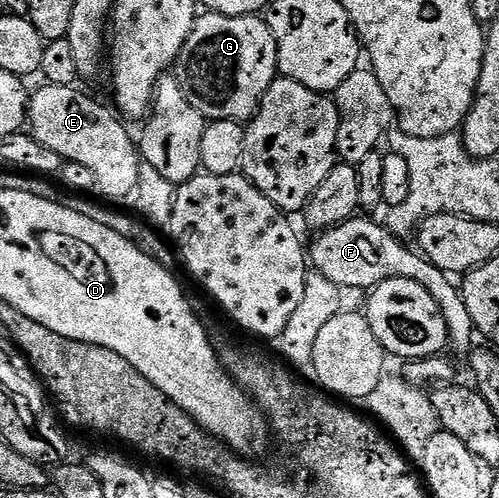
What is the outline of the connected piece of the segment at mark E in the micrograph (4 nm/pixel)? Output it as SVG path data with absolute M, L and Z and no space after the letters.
M44 85L41 91L33 90L28 104L30 133L46 149L54 149L61 160L86 165L94 173L96 191L104 194L105 200L124 199L127 195L129 198L136 190L142 166L137 140L128 136L125 124L111 106L103 107L76 90L75 86L62 85Z

